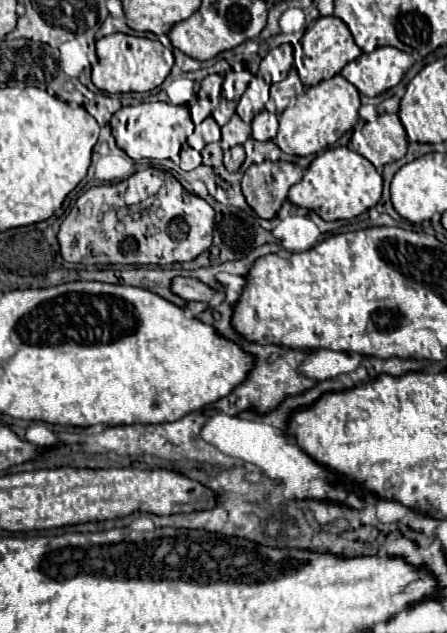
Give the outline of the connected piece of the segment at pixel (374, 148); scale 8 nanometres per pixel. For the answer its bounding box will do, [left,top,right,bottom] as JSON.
[352,114,408,174]

